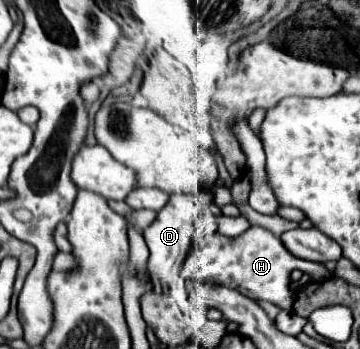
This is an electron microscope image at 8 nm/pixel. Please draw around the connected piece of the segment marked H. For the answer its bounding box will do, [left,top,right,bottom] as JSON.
[180,227,331,311]

